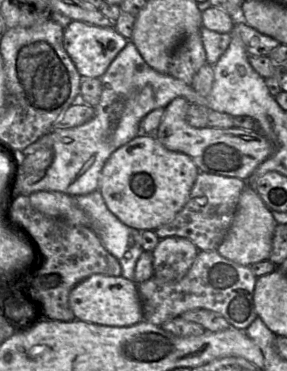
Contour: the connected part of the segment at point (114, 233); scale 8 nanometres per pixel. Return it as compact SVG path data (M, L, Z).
M97 189L91 193L74 196L75 201L80 208L90 218L90 228L96 233L104 247L119 261L121 265L121 276L128 279L134 279L135 266L139 255L132 255L127 251L131 250L134 243L141 244L141 231L127 226L120 221L107 207L101 192Z

